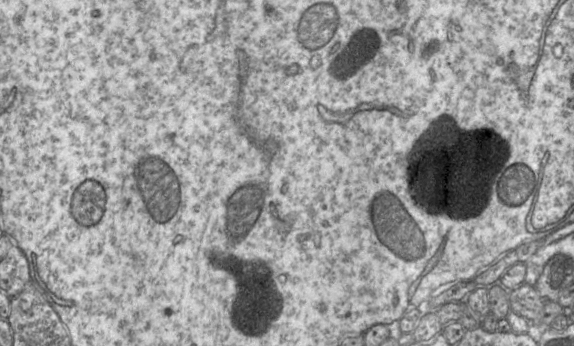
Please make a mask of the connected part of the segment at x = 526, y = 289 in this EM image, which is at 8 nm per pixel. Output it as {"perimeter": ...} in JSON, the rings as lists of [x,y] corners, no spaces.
{"perimeter":[[[526,283],[509,291],[511,311],[525,318],[531,326],[540,322],[545,301],[534,286]]]}

